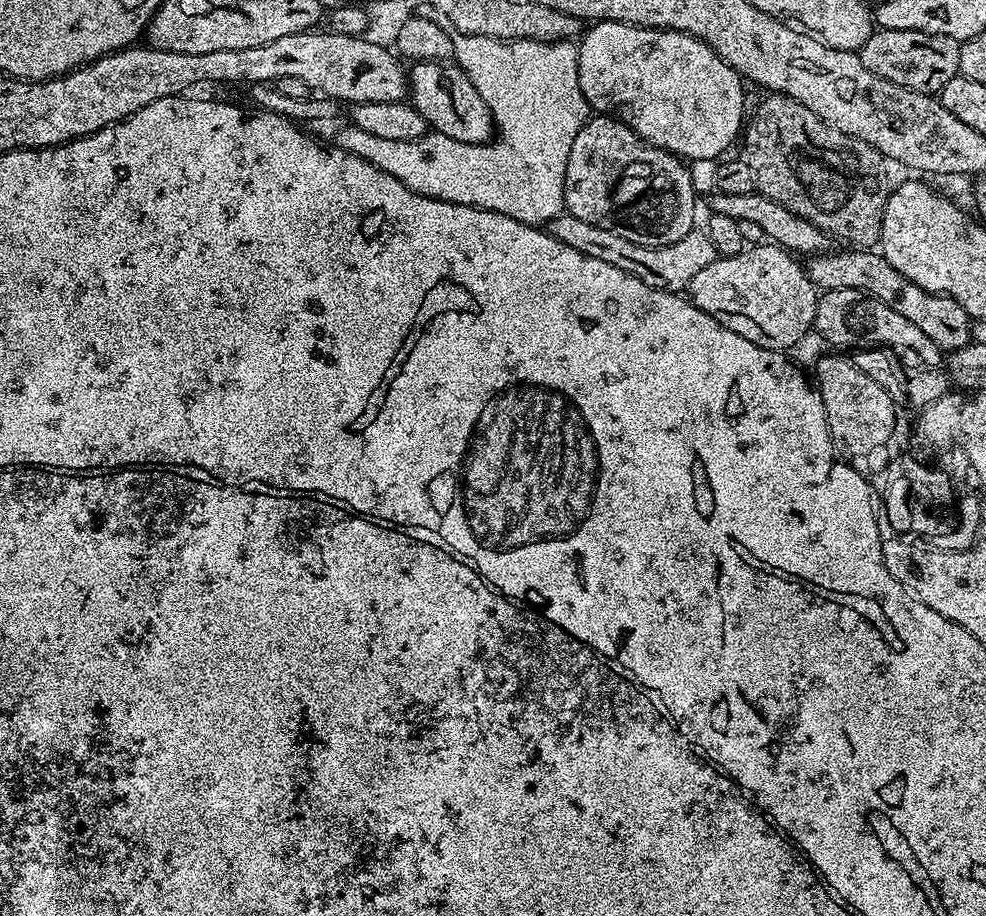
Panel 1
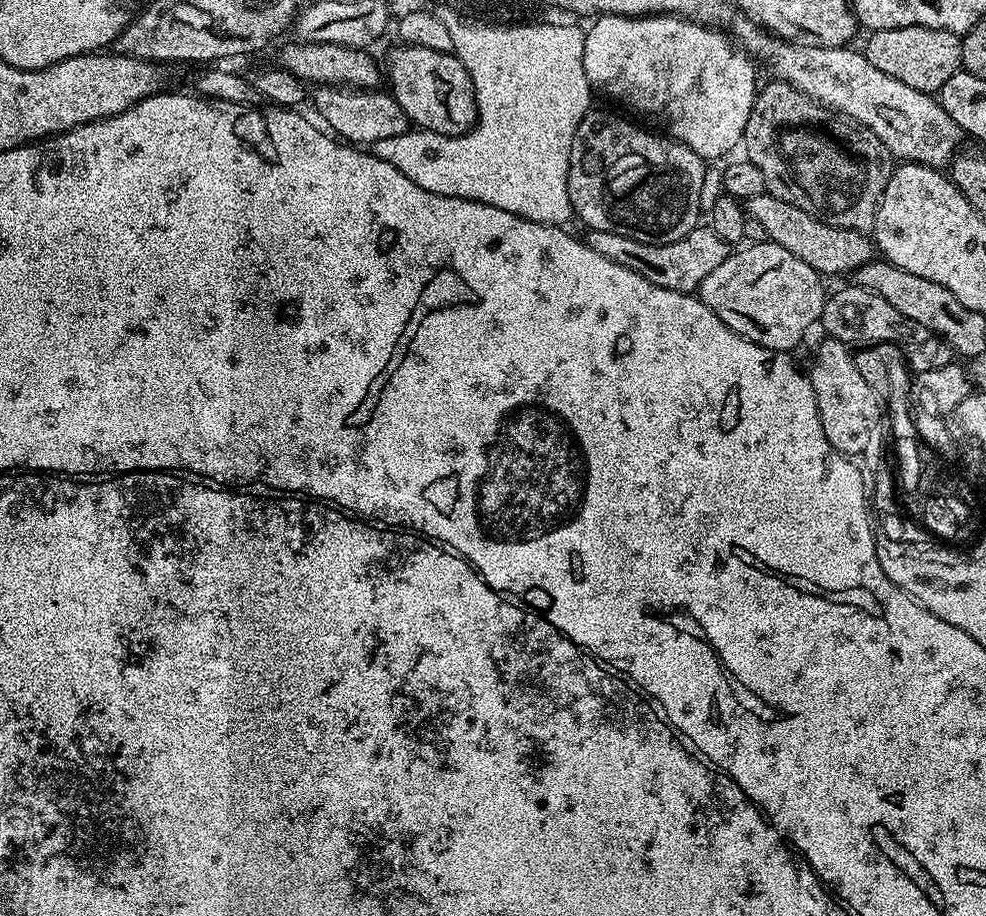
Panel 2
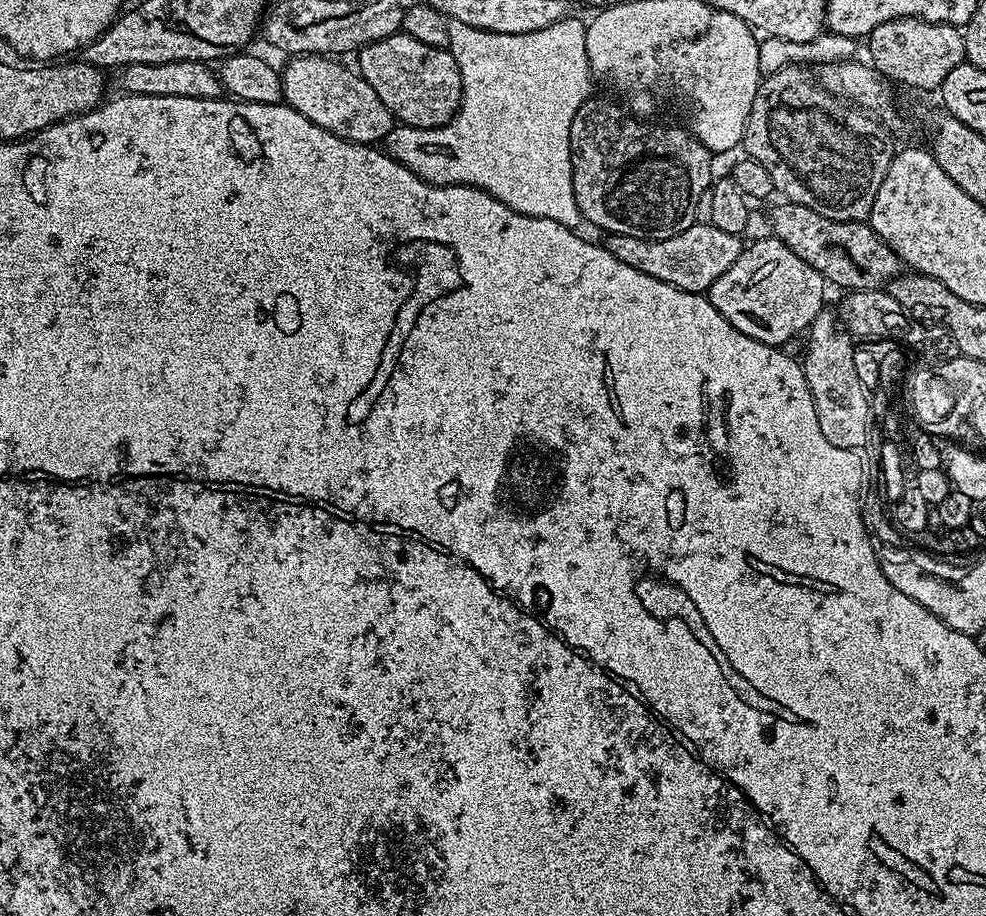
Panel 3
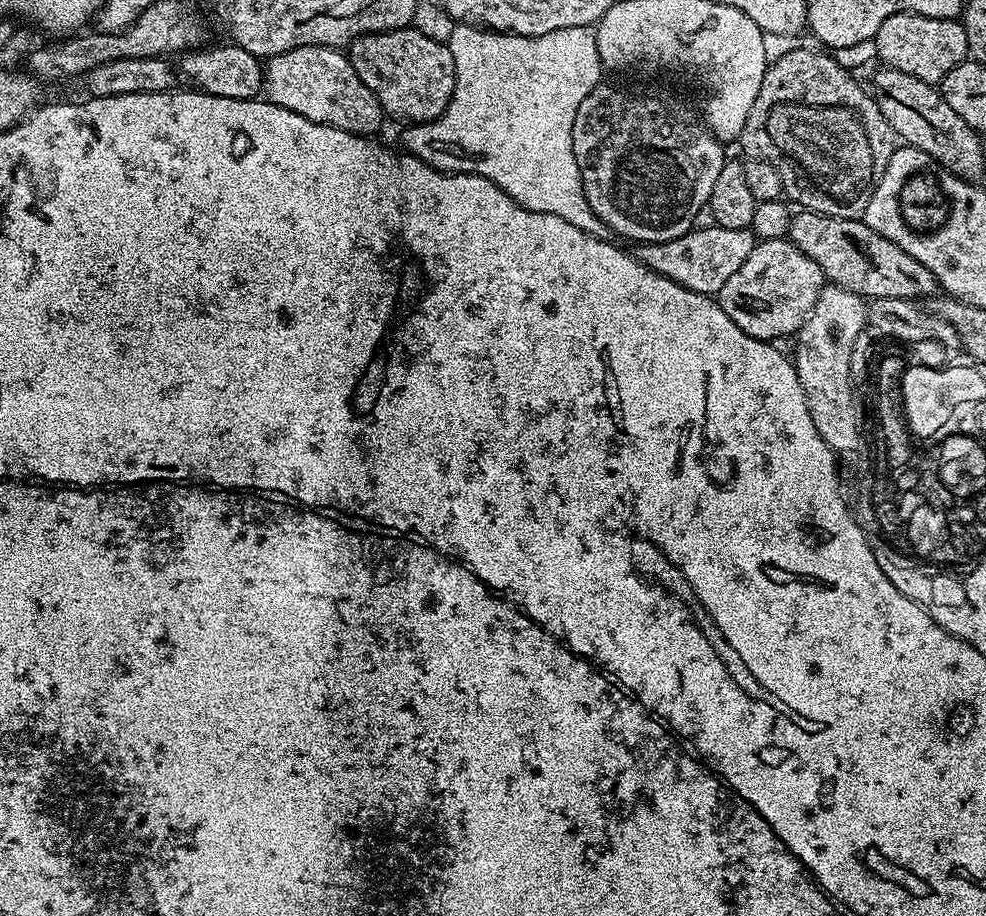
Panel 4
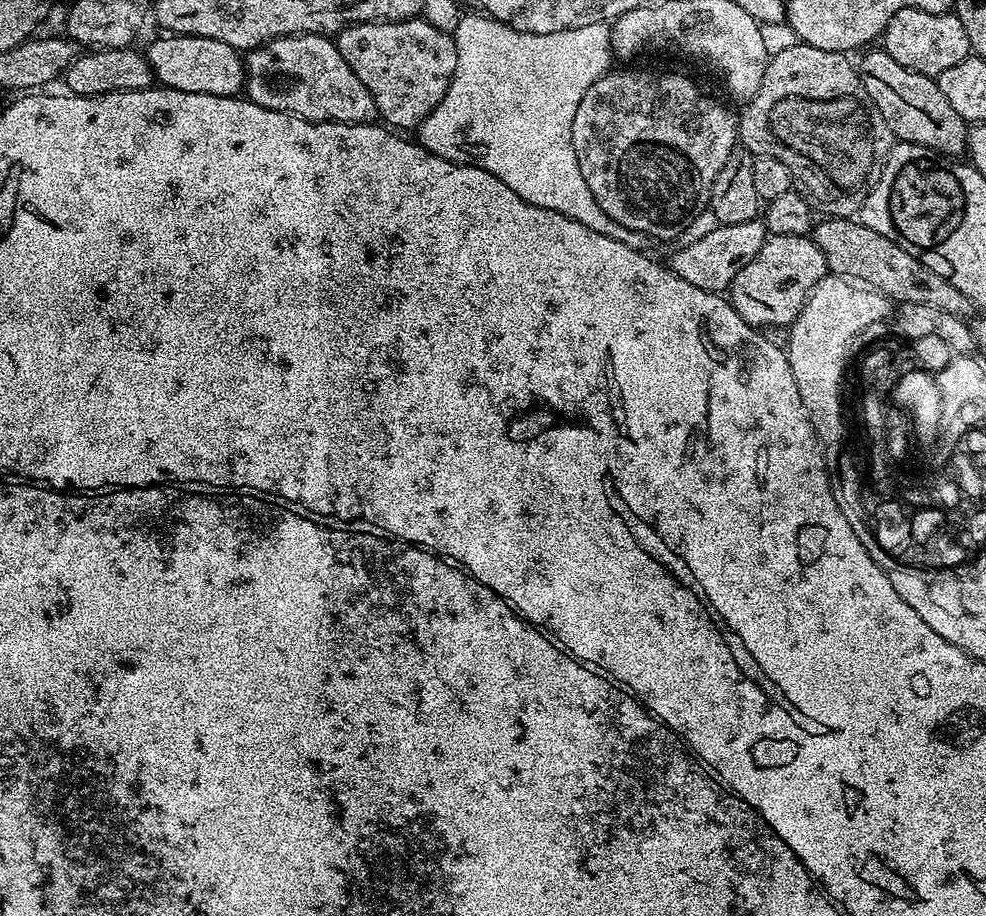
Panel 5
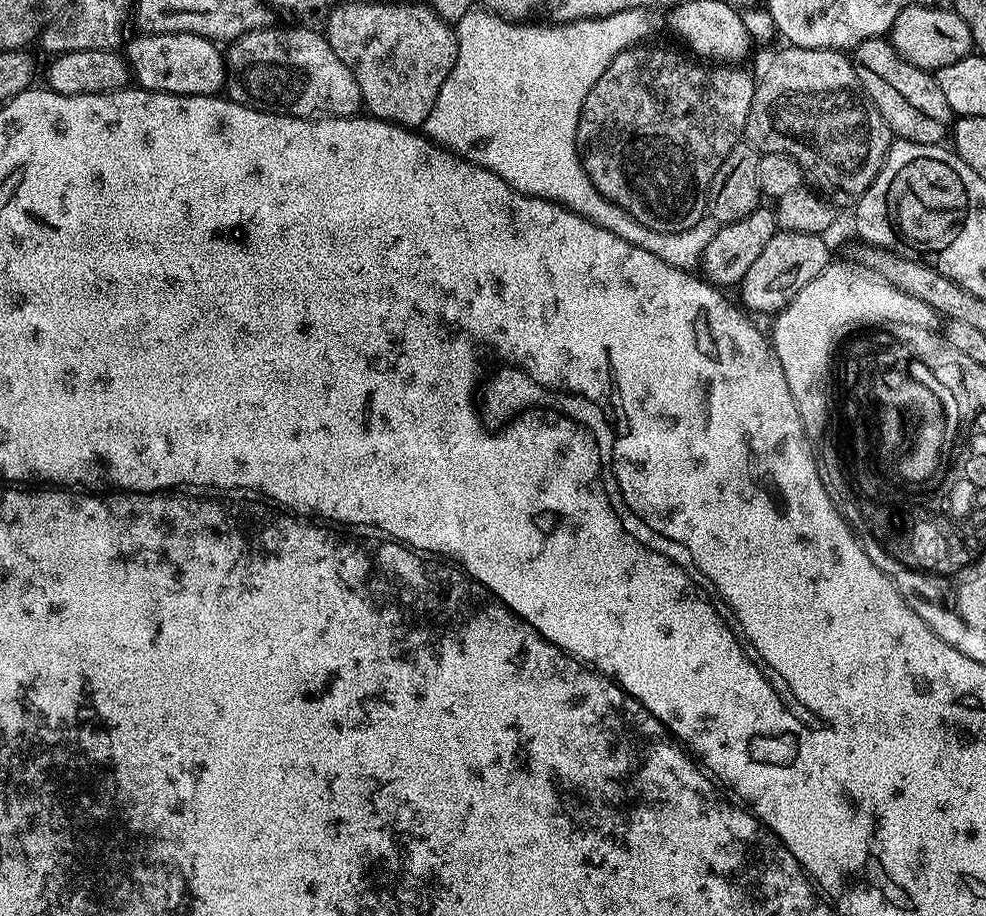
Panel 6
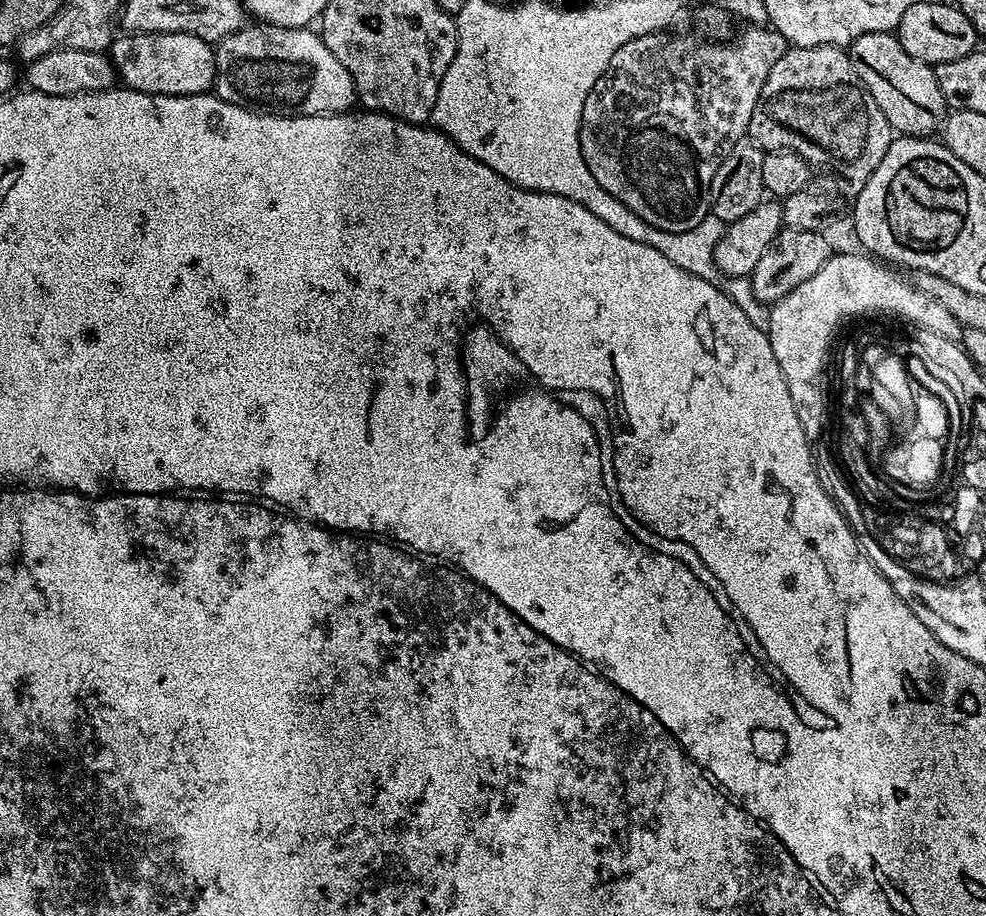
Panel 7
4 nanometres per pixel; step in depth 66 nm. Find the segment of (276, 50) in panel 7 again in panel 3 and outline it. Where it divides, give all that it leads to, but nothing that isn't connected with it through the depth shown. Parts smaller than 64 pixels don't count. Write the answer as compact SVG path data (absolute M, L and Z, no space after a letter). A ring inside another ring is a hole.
M296 54L291 57L288 65L283 65L282 75L284 78L284 99L283 103L289 108L298 110L310 122L330 130L335 136L341 136L343 140L348 140L352 144L379 145L387 136L392 133L394 127L394 117L386 106L382 106L382 98L374 94L374 86L360 77L359 71L347 68L344 64L339 64L339 59L328 56L313 56L311 54Z

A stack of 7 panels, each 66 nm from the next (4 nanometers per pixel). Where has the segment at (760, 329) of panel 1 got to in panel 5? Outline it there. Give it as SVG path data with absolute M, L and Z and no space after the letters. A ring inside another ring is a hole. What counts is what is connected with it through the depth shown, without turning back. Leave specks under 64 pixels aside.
M769 236L754 262L738 270L730 289L730 302L752 327L783 329L796 321L796 315L812 294L812 287L827 272L828 263L822 250L818 250L815 239L808 236Z

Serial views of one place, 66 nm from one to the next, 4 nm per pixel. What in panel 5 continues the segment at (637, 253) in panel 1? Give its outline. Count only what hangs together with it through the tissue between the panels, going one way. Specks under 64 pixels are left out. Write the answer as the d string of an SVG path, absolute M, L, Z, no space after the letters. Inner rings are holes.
M760 218L750 222L721 224L710 230L710 234L698 238L698 242L680 246L673 254L672 260L670 259L670 267L678 274L678 278L686 278L690 286L698 286L698 290L720 294L731 289L734 278L738 270L742 270L742 266L750 266L750 262L754 262L768 237L768 230Z

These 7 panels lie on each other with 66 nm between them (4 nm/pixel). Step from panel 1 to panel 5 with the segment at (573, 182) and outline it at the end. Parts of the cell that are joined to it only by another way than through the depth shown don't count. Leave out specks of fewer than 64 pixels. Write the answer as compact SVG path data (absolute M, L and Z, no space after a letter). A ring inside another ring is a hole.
M618 68L605 72L602 78L598 78L598 82L594 82L594 86L590 86L590 90L586 90L582 102L578 102L578 111L575 112L572 123L572 141L574 154L578 154L578 170L582 170L582 178L586 178L586 186L590 186L590 194L594 194L594 202L598 202L598 206L602 206L602 210L606 210L606 214L610 214L610 218L626 230L640 232L646 238L652 239L653 236L656 240L683 237L696 213L709 207L714 178L718 178L718 170L726 166L726 158L730 158L730 154L738 147L737 113L732 113L726 105L719 104L714 97L700 92L699 86L680 72L647 72L644 68Z

